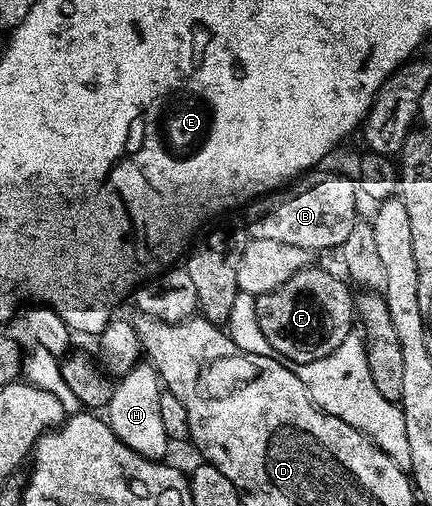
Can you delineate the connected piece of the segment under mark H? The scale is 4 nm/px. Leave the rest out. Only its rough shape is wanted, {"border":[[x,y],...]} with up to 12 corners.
{"border":[[148,362],[113,385],[111,430],[135,454],[166,459],[163,385]]}

